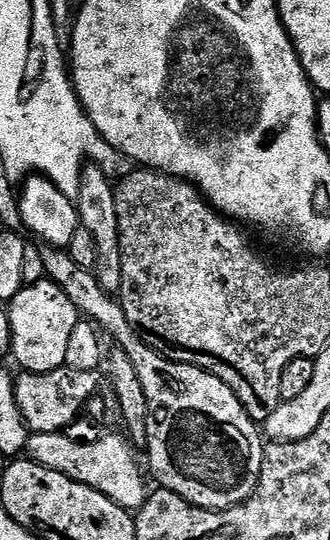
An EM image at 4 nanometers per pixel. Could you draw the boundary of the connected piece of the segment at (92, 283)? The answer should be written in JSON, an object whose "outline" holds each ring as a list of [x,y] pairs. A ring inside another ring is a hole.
{"outline":[[[44,247],[43,261],[47,271],[46,279],[51,280],[77,306],[79,312],[86,319],[94,322],[102,333],[110,339],[113,338],[115,346],[123,352],[132,362],[137,376],[141,379],[141,386],[145,389],[146,402],[149,407],[147,419],[147,447],[149,454],[150,475],[160,487],[176,493],[198,508],[219,511],[231,508],[235,504],[242,504],[251,496],[252,490],[259,484],[260,470],[263,465],[263,449],[265,440],[258,426],[251,416],[241,406],[240,399],[233,394],[227,383],[208,371],[188,364],[178,363],[161,355],[148,346],[133,330],[132,324],[125,317],[122,303],[114,295],[108,294],[90,268],[77,266],[71,255],[62,248]]]}

